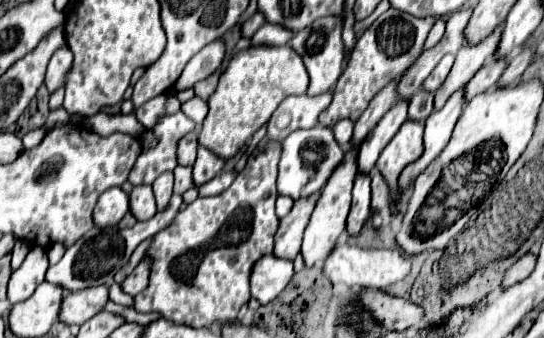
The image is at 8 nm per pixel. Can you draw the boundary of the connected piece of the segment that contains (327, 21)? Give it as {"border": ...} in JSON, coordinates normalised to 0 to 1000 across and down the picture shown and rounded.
{"border":[[[601,47],[601,53],[586,53],[579,59],[568,83],[561,83],[557,95],[542,101],[531,124],[531,136],[557,172],[561,201],[568,213],[572,249],[564,278],[568,284],[583,284],[594,272],[605,272],[616,260],[616,243],[623,237],[627,213],[631,213],[631,118],[627,118],[627,83],[631,83],[631,59],[619,47]]]}

